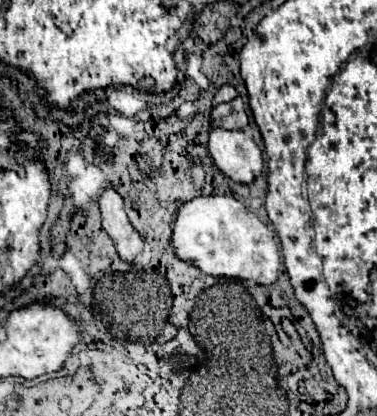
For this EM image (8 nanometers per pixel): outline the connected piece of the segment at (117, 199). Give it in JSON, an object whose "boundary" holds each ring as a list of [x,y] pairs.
{"boundary":[[[106,189],[100,199],[102,229],[110,235],[122,261],[134,261],[144,251],[142,235],[132,227],[128,215],[124,213],[124,201],[114,189]]]}

